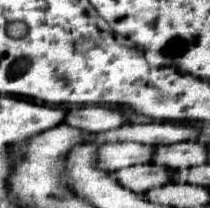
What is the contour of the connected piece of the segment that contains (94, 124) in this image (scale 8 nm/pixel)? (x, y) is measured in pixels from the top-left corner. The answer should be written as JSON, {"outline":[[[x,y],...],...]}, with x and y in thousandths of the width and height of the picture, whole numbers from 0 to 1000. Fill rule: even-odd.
{"outline":[[[405,505],[338,524],[329,553],[310,553],[310,591],[329,591],[338,611],[386,611],[386,630],[481,639],[595,601],[595,572],[567,534],[538,534],[519,514]]]}

